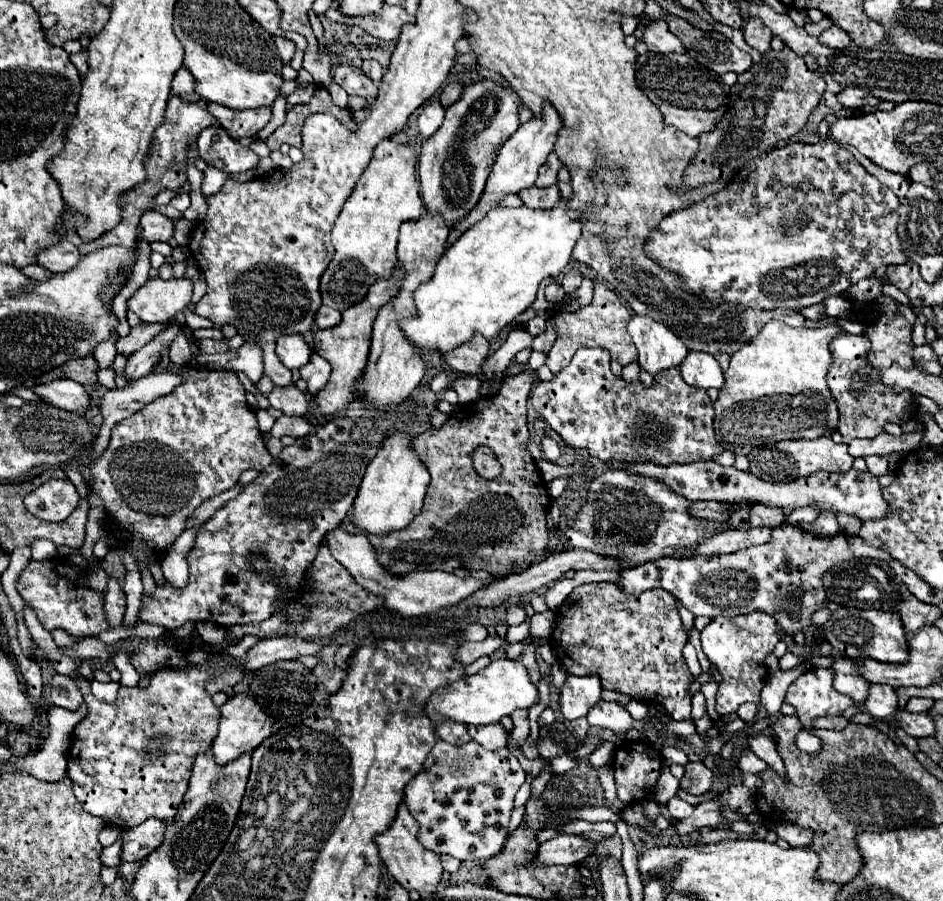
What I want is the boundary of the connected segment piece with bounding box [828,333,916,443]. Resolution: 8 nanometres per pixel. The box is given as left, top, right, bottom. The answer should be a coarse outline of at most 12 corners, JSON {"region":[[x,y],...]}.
{"region":[[866,335],[830,343],[828,387],[844,443],[916,413],[868,363]]}

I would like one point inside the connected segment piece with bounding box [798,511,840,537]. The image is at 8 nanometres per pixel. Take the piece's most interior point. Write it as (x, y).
(826, 524)

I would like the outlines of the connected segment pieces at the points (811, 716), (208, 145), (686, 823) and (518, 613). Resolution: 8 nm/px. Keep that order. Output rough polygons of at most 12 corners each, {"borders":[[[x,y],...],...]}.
{"borders":[[[832,669],[804,671],[786,693],[804,729],[854,707]],[[206,127],[198,153],[208,165],[242,173],[258,163],[222,127]],[[704,801],[694,815],[678,821],[676,833],[720,827],[726,817],[720,805]],[[508,607],[508,625],[520,625],[526,621],[522,607]]]}

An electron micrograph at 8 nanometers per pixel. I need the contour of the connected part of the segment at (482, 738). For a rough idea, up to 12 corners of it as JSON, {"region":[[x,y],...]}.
{"region":[[500,725],[468,727],[486,749],[506,745],[509,732]]}

